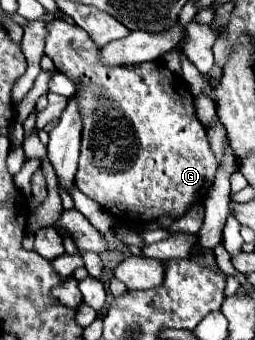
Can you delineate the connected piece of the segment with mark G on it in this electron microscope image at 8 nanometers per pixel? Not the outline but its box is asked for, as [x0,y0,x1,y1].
[44,19,218,221]

